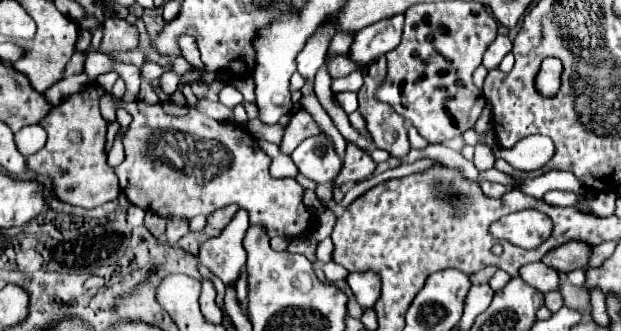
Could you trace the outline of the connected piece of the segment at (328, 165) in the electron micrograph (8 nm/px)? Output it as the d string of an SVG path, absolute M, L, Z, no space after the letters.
M326 134L306 138L292 152L292 160L302 176L318 184L332 182L342 168L342 158L336 154L332 138Z

